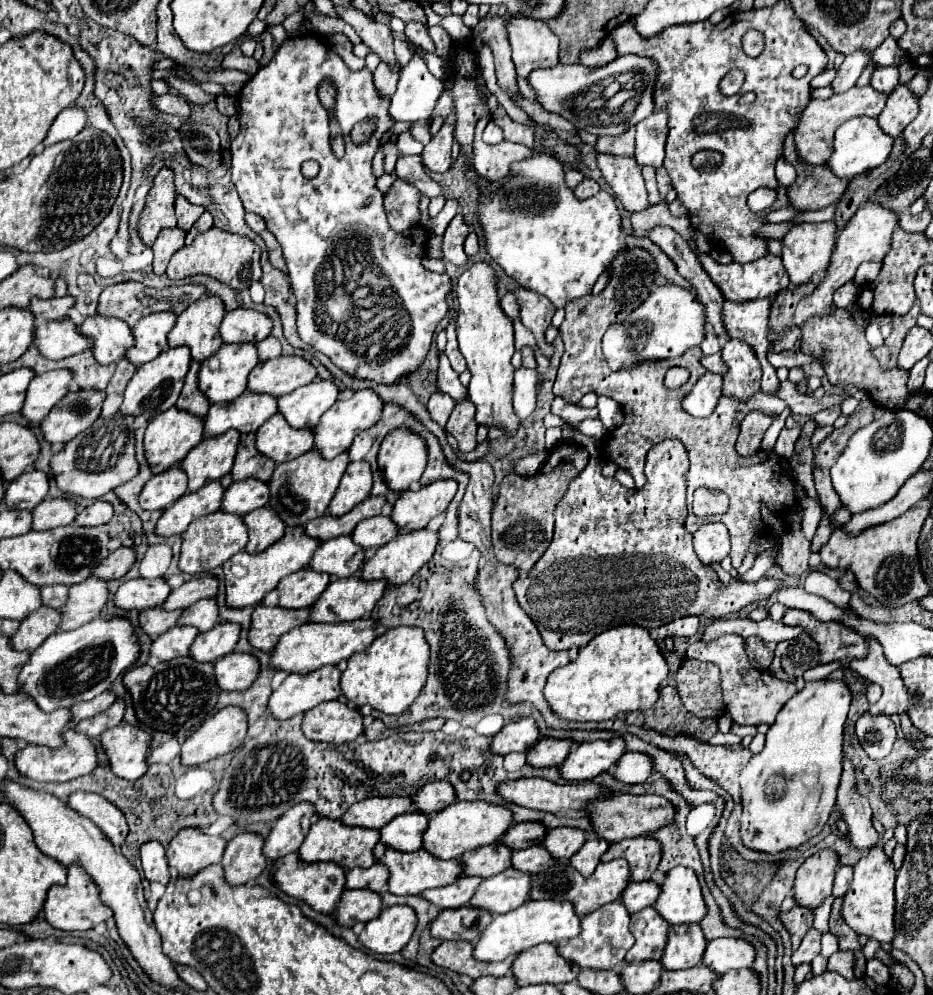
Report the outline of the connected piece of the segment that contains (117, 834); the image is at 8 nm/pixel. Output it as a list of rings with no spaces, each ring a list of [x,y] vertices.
[[[74,792],[68,798],[68,804],[82,816],[90,818],[106,836],[108,840],[120,848],[128,836],[128,824],[124,814],[110,804],[104,796],[92,792]]]

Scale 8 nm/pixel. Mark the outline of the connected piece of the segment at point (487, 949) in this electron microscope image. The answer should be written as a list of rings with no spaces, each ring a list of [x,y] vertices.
[[[558,900],[526,902],[508,914],[494,916],[492,922],[486,926],[486,930],[480,934],[478,942],[474,944],[472,956],[480,962],[498,962],[510,954],[520,954],[522,950],[528,950],[542,942],[558,944],[560,940],[576,936],[576,932],[580,932],[580,918],[576,916],[572,904]]]

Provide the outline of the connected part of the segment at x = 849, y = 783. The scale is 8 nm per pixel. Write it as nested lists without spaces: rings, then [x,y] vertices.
[[[844,756],[844,772],[842,772],[842,780],[838,786],[836,806],[842,814],[842,820],[848,826],[850,840],[856,844],[858,850],[866,852],[872,844],[878,844],[882,840],[872,826],[872,810],[870,810],[868,798],[858,794],[854,784],[856,784],[854,764],[848,756]]]

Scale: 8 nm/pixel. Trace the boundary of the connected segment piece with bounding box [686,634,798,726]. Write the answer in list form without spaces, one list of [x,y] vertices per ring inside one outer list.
[[[736,634],[720,636],[708,644],[690,644],[686,650],[686,658],[700,660],[700,662],[712,662],[720,668],[722,676],[722,696],[726,710],[732,714],[736,724],[772,724],[776,720],[776,714],[782,710],[782,706],[798,694],[798,688],[792,682],[782,682],[774,676],[766,676],[760,670],[754,670],[746,658],[744,652],[744,638]]]

